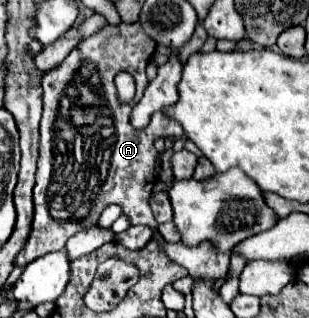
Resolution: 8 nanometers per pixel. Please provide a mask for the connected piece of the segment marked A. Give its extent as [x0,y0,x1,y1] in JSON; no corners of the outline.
[16,22,184,266]

